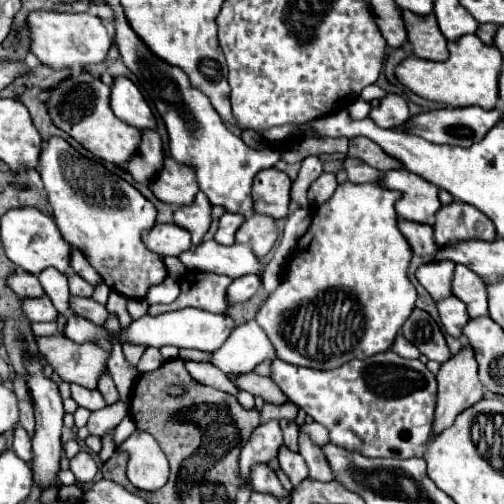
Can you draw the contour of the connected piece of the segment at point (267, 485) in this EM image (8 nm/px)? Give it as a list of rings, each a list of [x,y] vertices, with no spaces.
[[[256,465],[250,477],[252,477],[252,487],[258,493],[270,493],[278,499],[290,499],[290,493],[280,485],[276,473],[268,465]]]

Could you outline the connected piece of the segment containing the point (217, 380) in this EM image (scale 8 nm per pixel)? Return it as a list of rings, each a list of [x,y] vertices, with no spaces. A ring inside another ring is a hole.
[[[184,361],[184,363],[186,363],[188,373],[192,375],[192,379],[202,381],[206,385],[212,385],[212,387],[216,387],[220,391],[226,391],[226,393],[238,397],[238,389],[234,389],[234,385],[230,383],[230,379],[224,377],[220,369],[212,367],[210,363],[198,363],[198,361]]]

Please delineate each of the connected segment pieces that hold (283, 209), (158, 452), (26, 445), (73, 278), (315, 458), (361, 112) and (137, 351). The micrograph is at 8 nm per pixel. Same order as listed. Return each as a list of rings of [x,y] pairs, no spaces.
[[[262,169],[254,177],[252,185],[252,197],[256,213],[270,215],[274,219],[282,219],[288,215],[288,203],[290,203],[290,177],[276,169]]]
[[[136,429],[124,443],[122,449],[128,453],[126,477],[138,489],[154,491],[168,481],[168,461],[162,449],[150,433]]]
[[[16,427],[14,429],[14,445],[12,445],[14,453],[22,459],[22,461],[30,461],[32,459],[32,447],[30,447],[30,437],[24,431],[24,427]]]
[[[70,275],[70,295],[72,297],[92,297],[94,289],[90,289],[90,285],[86,285],[86,281],[82,281],[82,277],[78,275]]]
[[[300,431],[298,435],[298,445],[300,445],[300,455],[304,457],[308,469],[310,469],[310,477],[316,481],[332,481],[334,473],[328,465],[328,459],[322,451],[320,445],[316,445],[308,433]]]
[[[356,97],[348,107],[350,117],[354,120],[361,120],[368,117],[370,109],[370,102],[364,101],[361,97]]]
[[[124,343],[124,357],[126,357],[128,365],[132,365],[132,367],[138,365],[138,361],[140,361],[140,357],[142,357],[144,351],[146,351],[144,345],[132,345],[132,343],[126,345],[126,343]]]

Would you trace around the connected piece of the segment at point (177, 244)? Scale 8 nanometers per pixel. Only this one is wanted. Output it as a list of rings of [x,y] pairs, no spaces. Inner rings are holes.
[[[168,223],[168,225],[154,225],[154,229],[150,229],[150,233],[144,235],[146,245],[158,253],[158,255],[180,255],[188,249],[192,249],[190,243],[190,233],[186,233],[186,229]]]

